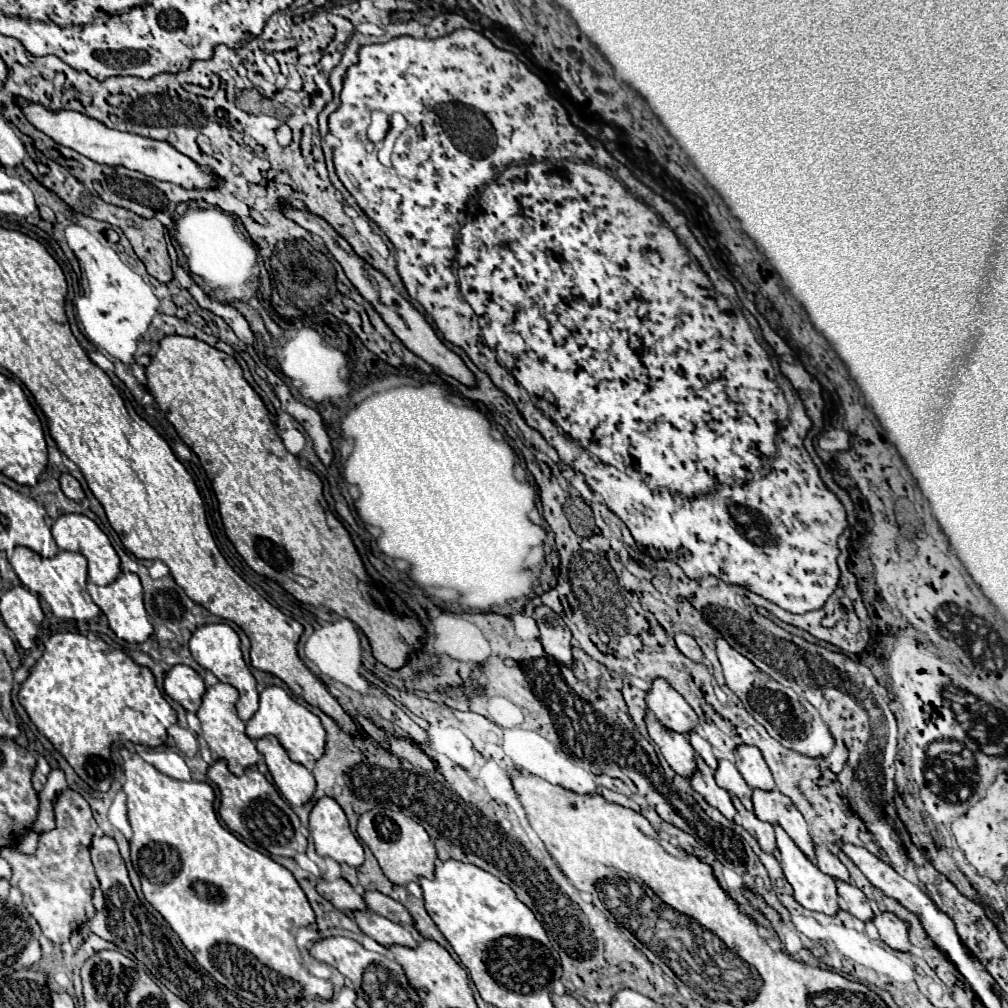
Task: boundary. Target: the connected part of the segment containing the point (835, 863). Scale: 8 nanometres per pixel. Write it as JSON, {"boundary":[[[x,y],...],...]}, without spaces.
{"boundary":[[[816,848],[816,858],[818,858],[818,868],[836,878],[836,880],[842,880],[842,882],[850,882],[850,874],[846,870],[846,866],[834,856],[834,854],[828,854],[828,850],[824,848]]]}

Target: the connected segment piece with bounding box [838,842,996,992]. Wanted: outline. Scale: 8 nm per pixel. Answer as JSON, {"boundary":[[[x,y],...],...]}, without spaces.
{"boundary":[[[838,842],[838,846],[840,846],[840,850],[862,870],[862,874],[870,880],[872,886],[876,886],[878,890],[884,892],[884,896],[894,898],[896,902],[900,902],[904,908],[908,908],[912,914],[918,916],[918,920],[920,920],[922,928],[926,930],[928,938],[930,938],[930,940],[940,948],[940,952],[958,968],[958,972],[970,982],[970,986],[972,986],[976,992],[978,992],[978,988],[988,988],[988,984],[996,984],[996,980],[992,980],[992,976],[988,974],[988,970],[984,968],[984,964],[962,944],[962,940],[960,940],[960,936],[958,936],[958,932],[956,932],[954,922],[952,922],[944,912],[940,912],[940,910],[936,908],[936,904],[934,904],[916,884],[912,884],[912,882],[908,882],[906,878],[902,878],[890,864],[882,862],[878,856],[870,854],[866,848],[860,848],[860,846],[854,846],[854,844],[848,844],[848,842]]]}

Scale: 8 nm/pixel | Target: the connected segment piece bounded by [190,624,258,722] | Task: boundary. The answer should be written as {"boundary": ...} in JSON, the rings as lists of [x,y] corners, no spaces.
{"boundary":[[[206,624],[200,626],[192,632],[190,636],[190,654],[192,658],[206,670],[210,670],[220,682],[232,684],[240,692],[240,700],[236,702],[236,710],[242,722],[248,722],[252,714],[258,708],[258,690],[256,690],[256,680],[250,674],[242,652],[240,652],[240,638],[238,634],[228,626],[228,624]]]}

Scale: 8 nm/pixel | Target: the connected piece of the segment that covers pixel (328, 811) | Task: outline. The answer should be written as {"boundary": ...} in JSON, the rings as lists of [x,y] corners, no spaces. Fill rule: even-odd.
{"boundary":[[[328,796],[316,800],[308,818],[308,828],[320,856],[330,856],[352,868],[364,862],[364,850],[354,838],[346,814],[336,800],[328,800]]]}

